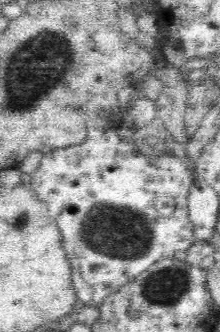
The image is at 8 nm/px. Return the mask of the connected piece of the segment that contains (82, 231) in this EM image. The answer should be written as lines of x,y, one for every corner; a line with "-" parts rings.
90,114
86,118
86,126
88,135
84,142
54,149
42,156
37,170
31,175
30,187
35,190
39,199
47,204
47,211
59,226
60,235
62,235
62,248
66,253
72,269
72,284
78,300
88,306
98,306
107,296
118,292
127,281
131,281
136,276
142,274
142,272
147,271
152,264
156,264
162,259
172,258
180,250
187,251
190,246
197,242
194,239
193,226
187,211
189,190
194,184
196,173
189,170
179,158
167,155
166,151
162,156
146,156
135,148
135,143
132,144
122,141
118,133
116,133
112,117
102,118
102,115

